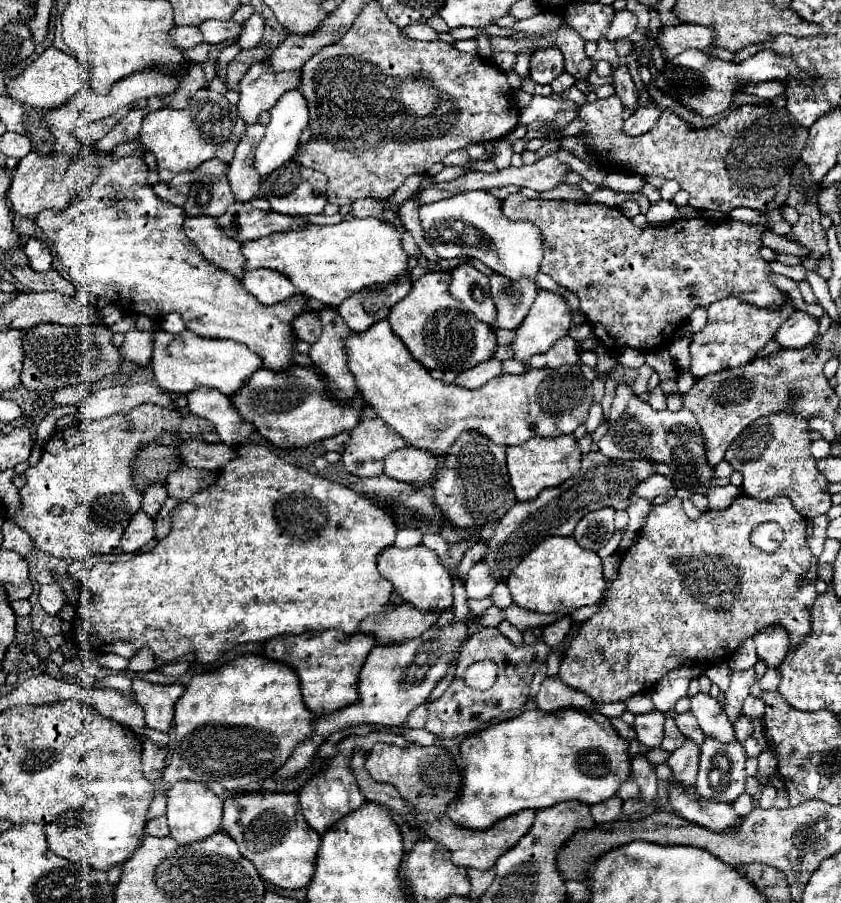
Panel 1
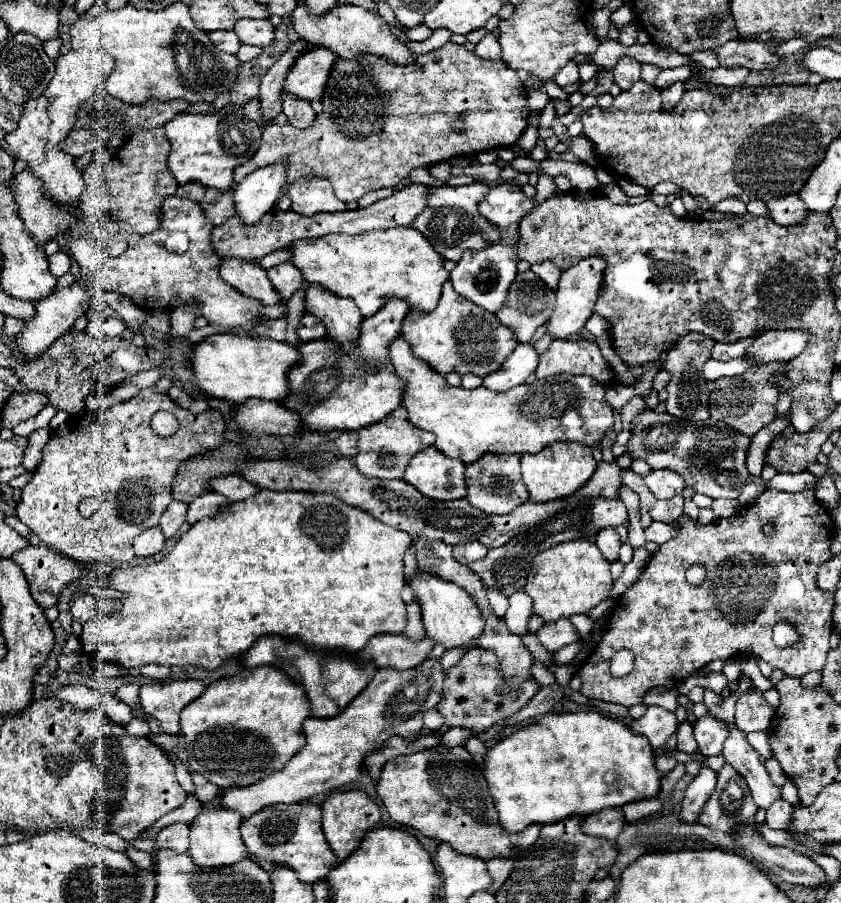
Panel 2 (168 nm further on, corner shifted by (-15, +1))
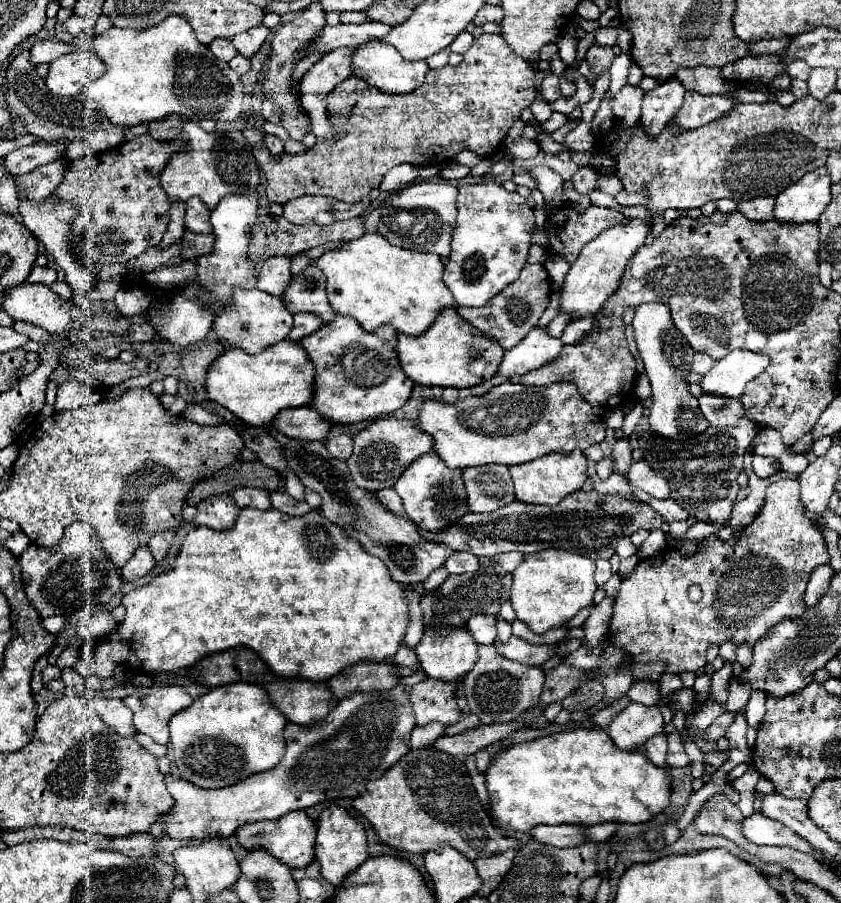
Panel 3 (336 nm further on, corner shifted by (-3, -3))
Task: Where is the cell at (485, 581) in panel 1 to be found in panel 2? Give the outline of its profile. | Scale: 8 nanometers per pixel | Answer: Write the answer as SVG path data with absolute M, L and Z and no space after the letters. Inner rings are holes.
M488 589L488 601L490 601L490 605L492 605L492 611L498 615L498 617L504 617L504 613L506 613L506 607L508 607L508 599L506 599L506 595L502 593L502 591L498 591L498 589Z

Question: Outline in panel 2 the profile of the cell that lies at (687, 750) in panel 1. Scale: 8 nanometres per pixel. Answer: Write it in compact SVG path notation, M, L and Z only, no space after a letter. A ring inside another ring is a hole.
M702 767L700 773L692 779L692 783L686 789L680 819L682 821L696 821L704 803L712 795L714 787L716 787L716 771L712 771L708 767Z

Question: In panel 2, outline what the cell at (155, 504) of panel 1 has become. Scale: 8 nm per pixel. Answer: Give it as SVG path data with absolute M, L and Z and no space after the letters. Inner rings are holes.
M172 501L168 505L168 509L162 513L160 517L160 527L162 527L162 533L166 535L166 539L172 539L172 535L180 529L180 525L186 521L186 503L182 501Z

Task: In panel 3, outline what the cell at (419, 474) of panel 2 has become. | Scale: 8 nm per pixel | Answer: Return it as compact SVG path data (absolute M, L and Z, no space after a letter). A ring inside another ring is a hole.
M434 451L412 461L412 465L396 481L394 489L404 503L406 515L416 523L418 529L424 529L430 533L444 533L456 521L460 521L460 517L470 513L468 503L466 503L466 489L464 489L464 481L462 481L462 471L448 469L444 465L444 461L440 457L436 457Z

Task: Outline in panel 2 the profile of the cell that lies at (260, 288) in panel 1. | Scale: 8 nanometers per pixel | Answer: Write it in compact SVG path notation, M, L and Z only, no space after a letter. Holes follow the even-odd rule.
M280 263L276 267L268 269L268 279L272 281L274 289L280 295L282 303L288 303L288 299L302 287L304 277L300 269L296 269L292 263Z

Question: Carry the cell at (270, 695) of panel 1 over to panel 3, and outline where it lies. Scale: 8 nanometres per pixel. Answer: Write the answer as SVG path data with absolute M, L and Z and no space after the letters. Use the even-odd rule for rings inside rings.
M230 683L222 687L210 689L206 695L198 697L188 709L176 713L170 721L170 749L174 755L174 763L180 771L180 777L204 787L204 789L218 789L218 787L228 787L244 781L246 777L268 771L276 767L286 751L284 745L284 717L276 713L268 705L268 695L252 683Z

